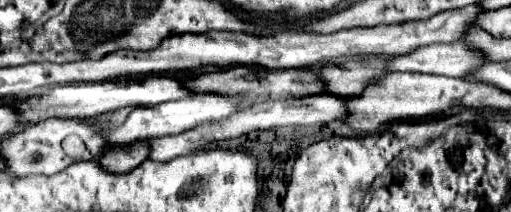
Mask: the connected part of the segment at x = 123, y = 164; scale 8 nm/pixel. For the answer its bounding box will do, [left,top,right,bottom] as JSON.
[101,140,149,172]

